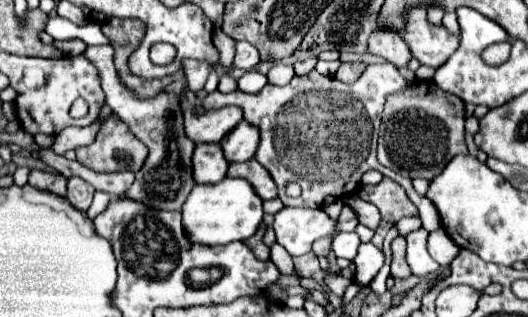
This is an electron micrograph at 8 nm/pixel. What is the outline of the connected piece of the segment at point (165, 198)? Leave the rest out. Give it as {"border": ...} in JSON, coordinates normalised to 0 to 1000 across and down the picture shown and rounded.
{"border":[[[169,142],[157,161],[157,180],[165,192],[172,192],[180,205],[180,218],[188,224],[191,274],[199,287],[199,319],[214,344],[214,363],[225,369],[248,407],[248,420],[267,451],[275,451],[282,470],[282,489],[267,527],[267,539],[256,552],[252,584],[241,596],[241,609],[233,621],[263,634],[263,640],[278,640],[278,653],[290,653],[290,659],[339,666],[343,647],[350,640],[358,603],[369,584],[369,571],[362,558],[362,533],[358,533],[358,508],[362,508],[369,457],[366,457],[366,445],[358,445],[350,432],[335,300],[305,293],[305,306],[290,306],[290,312],[275,312],[275,319],[256,312],[252,293],[244,293],[222,243],[210,142]]]}

